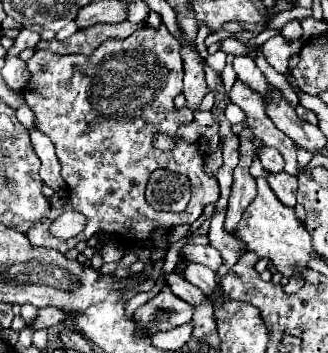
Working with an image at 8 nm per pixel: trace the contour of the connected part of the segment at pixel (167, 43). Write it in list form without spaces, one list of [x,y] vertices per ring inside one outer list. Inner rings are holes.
[[[162,25],[158,31],[144,27],[144,29],[134,31],[134,33],[132,33],[130,37],[126,37],[126,39],[120,39],[120,41],[104,41],[104,43],[98,47],[98,51],[96,51],[94,55],[90,55],[90,57],[84,57],[84,55],[56,55],[56,53],[48,51],[48,49],[36,49],[36,53],[32,55],[32,59],[26,61],[26,65],[28,65],[28,71],[30,71],[30,81],[28,81],[28,85],[22,89],[22,93],[24,93],[26,103],[30,105],[30,109],[32,109],[34,115],[36,115],[36,129],[42,131],[44,135],[48,135],[48,137],[52,139],[54,147],[56,147],[56,155],[58,155],[58,161],[60,161],[60,165],[62,165],[62,177],[64,177],[66,187],[68,187],[68,189],[66,189],[66,195],[68,195],[68,205],[66,205],[66,207],[72,207],[72,209],[76,209],[76,211],[80,211],[80,213],[86,215],[86,229],[82,231],[82,235],[74,237],[72,241],[70,241],[70,239],[68,239],[68,241],[60,241],[60,239],[54,237],[48,229],[40,230],[40,223],[36,223],[27,233],[27,237],[33,247],[50,247],[50,249],[56,249],[56,251],[60,251],[60,253],[66,253],[68,249],[76,247],[78,241],[86,241],[86,239],[90,239],[90,237],[96,235],[96,233],[98,233],[98,235],[106,235],[106,233],[108,233],[108,235],[118,235],[118,237],[122,237],[122,239],[126,239],[126,241],[146,241],[146,239],[150,239],[150,235],[152,235],[152,231],[154,231],[156,227],[192,225],[192,223],[200,217],[200,213],[202,213],[202,209],[204,209],[206,205],[218,201],[218,197],[220,197],[218,181],[216,181],[214,177],[210,177],[210,175],[204,173],[204,169],[202,169],[204,159],[196,153],[196,143],[190,145],[190,143],[184,143],[184,141],[180,141],[180,139],[176,137],[176,129],[178,129],[182,123],[192,121],[192,111],[190,111],[188,107],[174,109],[174,97],[182,93],[184,69],[182,69],[182,57],[180,57],[180,43],[178,43],[178,39],[176,39],[164,25]],[[158,133],[170,135],[170,137],[176,141],[176,149],[172,149],[172,151],[160,151],[160,149],[156,149],[156,147],[154,147],[154,137],[156,137]],[[154,169],[172,169],[172,171],[178,171],[178,173],[190,177],[190,181],[192,181],[192,199],[190,199],[190,205],[186,207],[184,213],[160,213],[160,211],[152,209],[152,207],[146,203],[146,199],[144,199],[144,187],[146,187],[148,177],[150,177],[150,173],[152,173]]]

